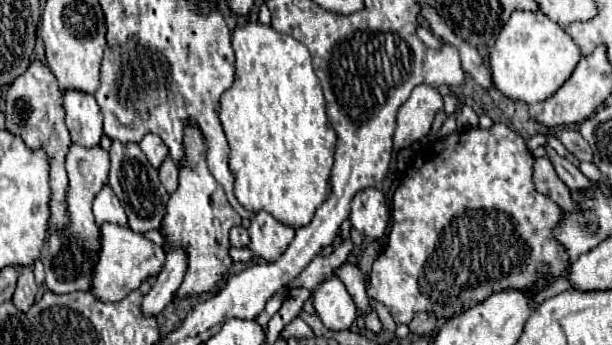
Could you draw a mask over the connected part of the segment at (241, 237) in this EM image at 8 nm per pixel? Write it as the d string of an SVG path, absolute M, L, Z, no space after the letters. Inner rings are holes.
M244 226L232 228L232 232L230 232L230 244L232 244L234 248L244 248L244 246L248 246L248 244L250 244L248 230L246 230Z

